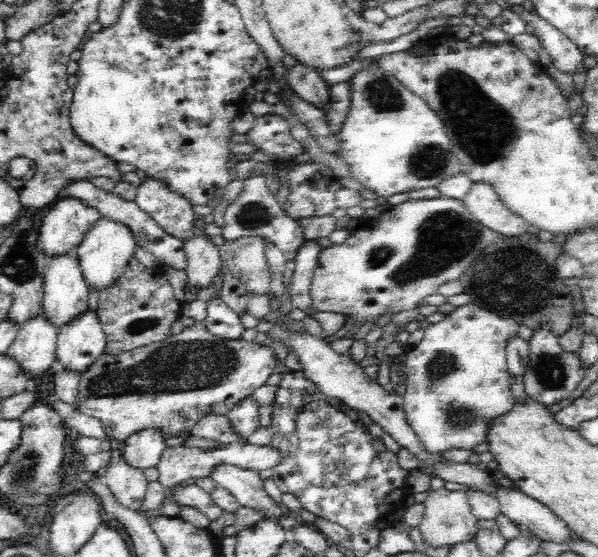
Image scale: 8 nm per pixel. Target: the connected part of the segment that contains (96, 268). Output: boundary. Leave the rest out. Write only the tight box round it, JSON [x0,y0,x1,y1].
[74,217,137,292]

